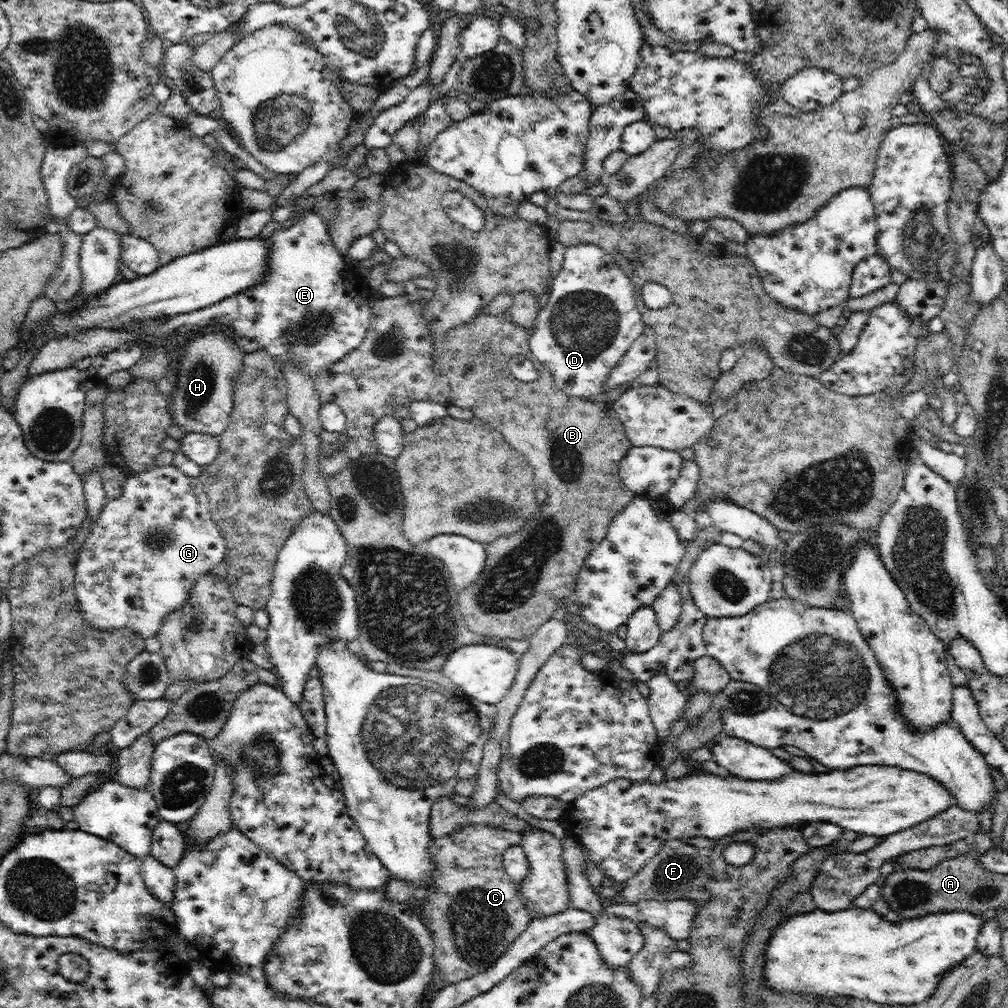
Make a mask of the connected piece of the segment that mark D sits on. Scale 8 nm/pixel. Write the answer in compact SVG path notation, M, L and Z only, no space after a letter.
M574 244L564 252L560 272L550 282L550 295L543 299L532 338L530 351L534 358L554 377L558 388L570 398L596 396L606 392L608 374L618 365L633 343L645 330L640 310L637 309L635 288L623 268L602 247L595 244Z

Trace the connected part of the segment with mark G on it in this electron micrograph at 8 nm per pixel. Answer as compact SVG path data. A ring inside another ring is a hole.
M155 466L127 476L122 494L106 500L100 518L92 524L77 554L74 587L83 619L96 630L130 628L147 639L156 637L164 617L181 607L198 578L224 560L226 543L211 517L209 498L199 477L190 477L176 466Z

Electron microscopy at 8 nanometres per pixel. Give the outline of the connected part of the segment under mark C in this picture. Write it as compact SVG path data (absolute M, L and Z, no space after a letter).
M472 824L464 825L464 828L455 830L440 840L431 840L429 852L435 861L434 874L430 878L426 898L420 903L422 923L430 931L434 941L434 980L441 978L445 984L451 985L484 972L508 950L517 936L527 930L534 916L524 905L518 885L508 876L502 864L504 852L512 846L521 845L522 838L522 833L518 831L490 824Z

